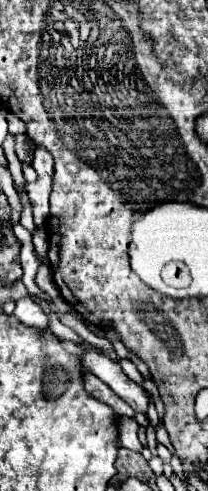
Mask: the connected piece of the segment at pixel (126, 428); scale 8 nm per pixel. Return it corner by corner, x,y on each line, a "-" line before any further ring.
121,415
121,417
115,421
115,429
117,429
117,433
119,433
119,443
121,443
123,447
141,451
141,441
139,441
139,437
137,437
139,425
137,425
135,419
129,419
129,417

